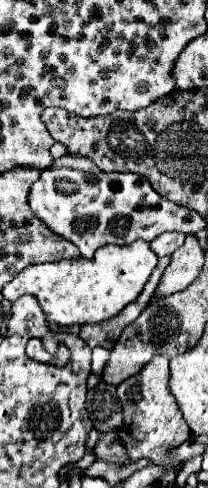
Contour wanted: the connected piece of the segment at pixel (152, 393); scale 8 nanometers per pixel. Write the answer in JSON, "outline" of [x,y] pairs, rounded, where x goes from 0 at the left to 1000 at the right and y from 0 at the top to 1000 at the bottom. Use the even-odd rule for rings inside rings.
{"outline":[[[750,727],[683,760],[567,789],[567,818],[596,838],[596,875],[567,879],[567,895],[615,920],[635,945],[712,936],[750,953],[798,953],[798,924],[913,900],[913,875],[865,846],[808,781],[808,732]]]}

